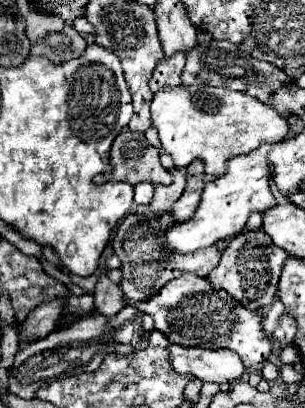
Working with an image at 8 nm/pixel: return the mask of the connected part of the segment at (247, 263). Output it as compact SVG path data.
M263 229L243 231L229 241L227 249L221 255L219 265L207 275L207 279L209 279L209 283L213 283L215 289L227 291L245 309L265 311L277 295L279 277L281 277L281 271L283 271L287 257L289 255L285 251L277 249Z

